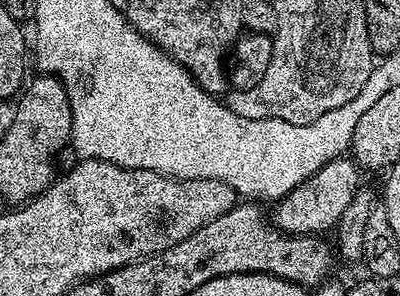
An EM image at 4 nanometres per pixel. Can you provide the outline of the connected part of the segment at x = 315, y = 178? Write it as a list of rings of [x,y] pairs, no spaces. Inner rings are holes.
[[[348,155],[327,162],[327,166],[315,170],[311,178],[307,178],[299,186],[295,186],[295,190],[276,201],[274,208],[277,209],[272,209],[271,212],[273,223],[291,236],[321,236],[332,233],[343,215],[343,210],[350,205],[351,198],[362,187],[361,176],[362,169]]]

